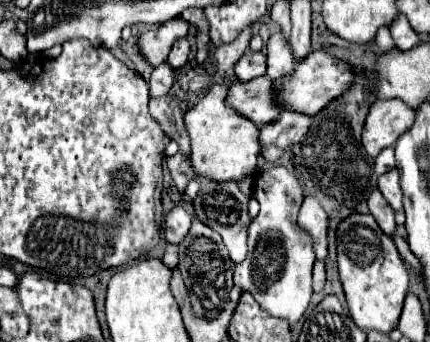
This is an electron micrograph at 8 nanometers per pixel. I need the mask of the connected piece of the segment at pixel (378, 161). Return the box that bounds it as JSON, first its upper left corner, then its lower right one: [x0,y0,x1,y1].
[375,148,395,176]

